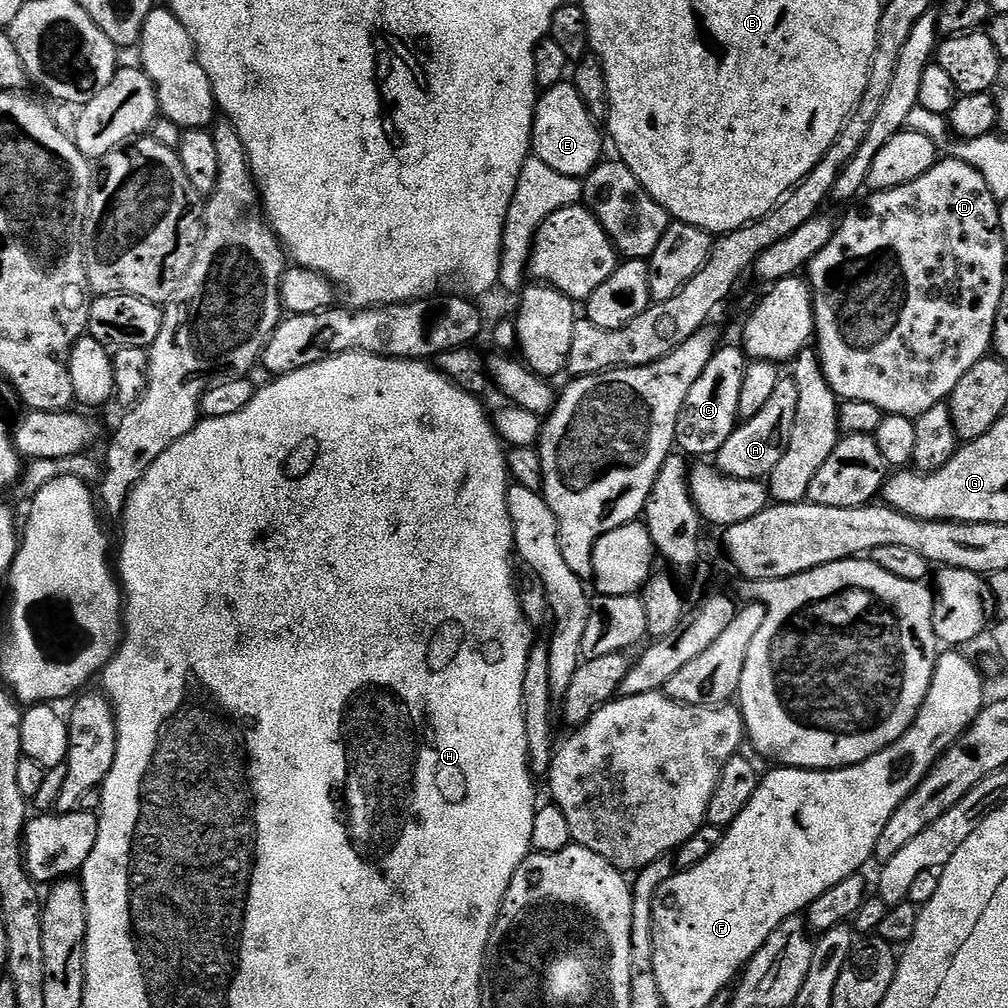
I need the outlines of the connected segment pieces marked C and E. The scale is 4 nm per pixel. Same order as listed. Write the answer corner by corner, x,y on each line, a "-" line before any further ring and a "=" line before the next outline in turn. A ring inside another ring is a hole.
721,346
716,349
706,370
702,370
702,378
698,378
694,386
690,386
690,394
686,394
686,402
678,414
676,444
681,453
689,457
712,458
730,438
730,434
738,427
740,420
738,398
742,395
745,367
746,353
743,347
=
565,82
543,89
536,101
532,123
532,152
535,159
546,162
546,166
550,166
550,170
558,170
558,174
587,178
605,155
595,123
597,121
584,105
575,83

